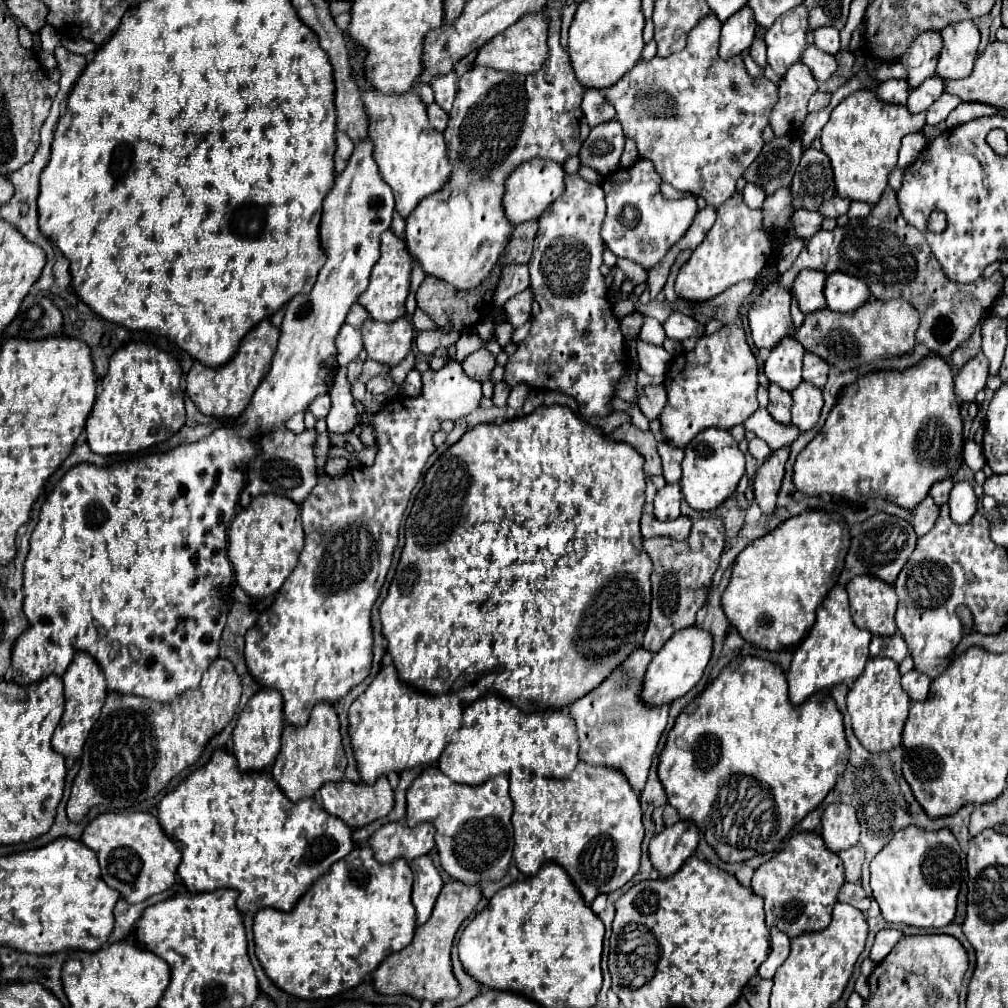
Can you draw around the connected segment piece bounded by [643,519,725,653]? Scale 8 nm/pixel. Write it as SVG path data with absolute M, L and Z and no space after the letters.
M721 519L695 521L691 527L691 535L685 541L675 541L671 537L653 537L643 541L643 549L653 561L651 621L645 631L643 649L657 653L675 631L695 625L695 615L707 601L707 593L713 581L713 573L719 567L723 547L725 527Z

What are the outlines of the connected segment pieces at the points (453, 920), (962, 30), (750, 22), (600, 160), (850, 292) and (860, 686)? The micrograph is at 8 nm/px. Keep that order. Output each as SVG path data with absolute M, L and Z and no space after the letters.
M449 881L443 885L435 909L425 925L415 929L413 941L399 953L389 955L375 971L375 991L381 995L409 995L417 1001L439 1003L445 999L455 999L459 995L459 983L451 973L451 945L459 925L469 917L481 899L481 889L475 885L461 885L459 881Z
M973 21L949 23L941 29L943 47L939 53L937 77L941 79L965 79L973 71L979 45L979 29Z
M743 7L735 15L731 15L721 27L719 55L723 59L729 59L729 57L745 53L755 39L755 27L757 23L751 9Z
M617 119L601 123L591 129L589 137L583 141L579 159L583 165L607 175L617 169L619 157L623 153L623 129Z
M829 273L825 279L827 309L837 313L849 313L859 309L869 299L869 287L847 273Z
M887 657L869 659L863 673L855 679L847 695L847 711L851 715L851 727L855 737L871 753L887 751L901 745L901 731L909 715L909 695L899 683L899 665Z

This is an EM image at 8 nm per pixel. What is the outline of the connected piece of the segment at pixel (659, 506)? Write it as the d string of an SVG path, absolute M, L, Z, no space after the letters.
M667 483L663 489L657 491L655 495L655 519L659 521L673 521L677 519L679 513L679 505L681 505L681 487L679 485L671 485Z

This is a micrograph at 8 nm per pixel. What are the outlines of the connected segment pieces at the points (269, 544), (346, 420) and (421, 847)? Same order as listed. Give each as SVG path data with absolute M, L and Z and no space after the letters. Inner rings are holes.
M259 495L249 507L241 509L229 531L229 561L233 563L237 583L249 597L275 595L299 561L303 549L303 525L299 507L281 495Z
M339 367L333 389L329 391L331 403L333 403L333 407L327 415L327 433L329 435L347 433L347 431L353 431L357 423L361 425L361 415L357 415L351 391L347 391L347 389L349 389L349 385L347 385L345 367Z
M387 823L369 839L369 847L375 851L375 859L381 865L389 865L395 859L413 861L435 847L433 835L435 827L431 823L419 823L417 827Z

